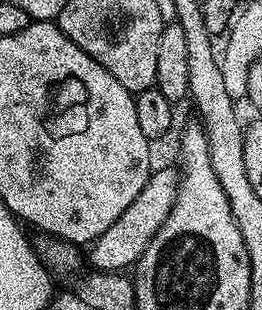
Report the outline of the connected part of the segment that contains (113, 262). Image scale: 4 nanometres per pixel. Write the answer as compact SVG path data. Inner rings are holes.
M157 166L149 175L148 184L142 189L142 193L138 193L138 197L134 197L134 201L130 201L126 213L122 213L122 217L118 217L118 221L114 221L114 225L110 225L110 229L106 229L106 233L102 233L92 242L89 250L92 252L89 255L87 252L86 255L87 262L89 259L92 262L91 266L97 271L124 273L135 268L146 245L150 245L154 233L158 233L158 229L162 229L166 217L170 217L170 209L174 205L176 191L179 187L180 177L175 166Z

